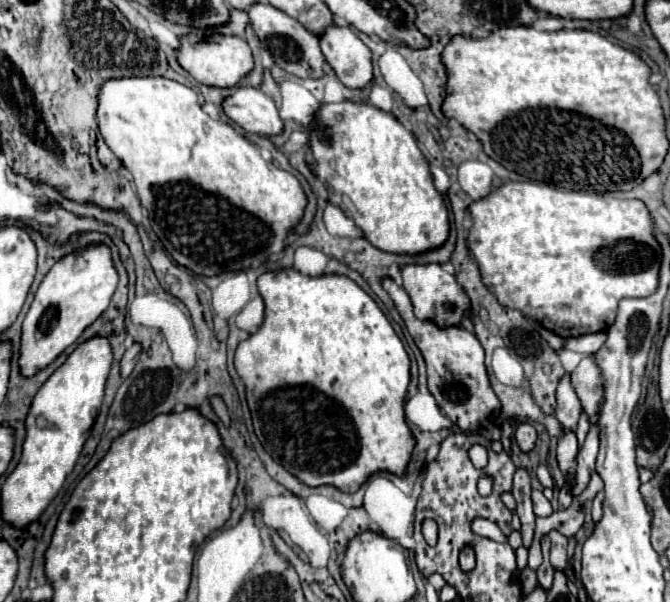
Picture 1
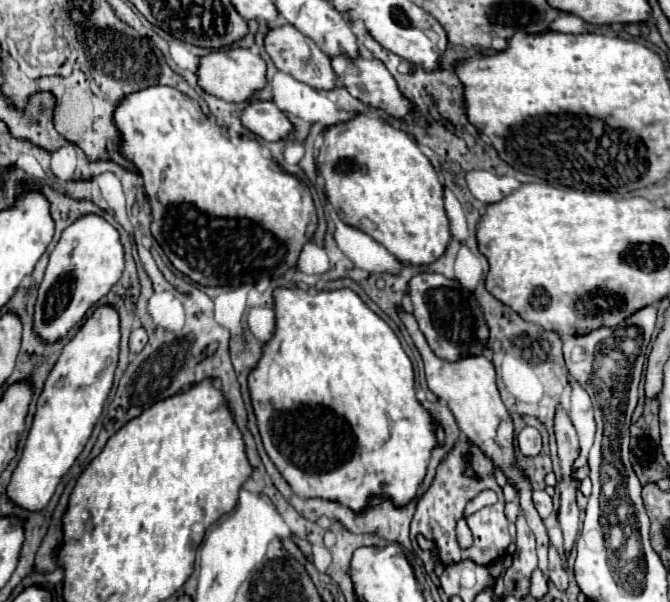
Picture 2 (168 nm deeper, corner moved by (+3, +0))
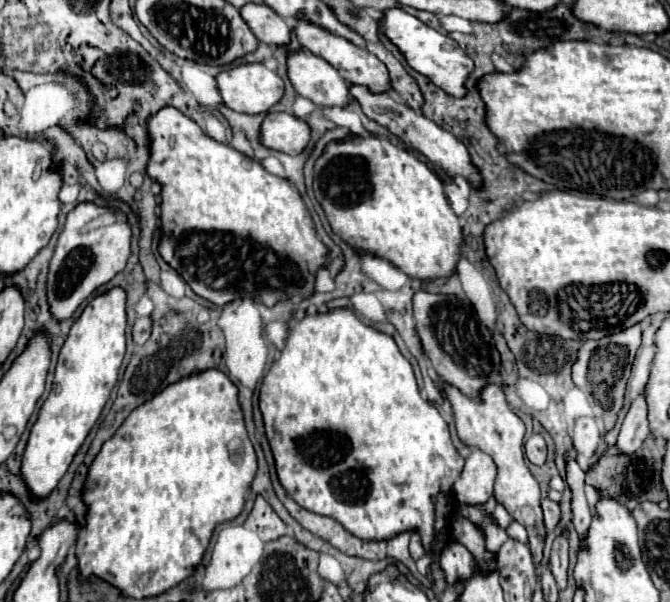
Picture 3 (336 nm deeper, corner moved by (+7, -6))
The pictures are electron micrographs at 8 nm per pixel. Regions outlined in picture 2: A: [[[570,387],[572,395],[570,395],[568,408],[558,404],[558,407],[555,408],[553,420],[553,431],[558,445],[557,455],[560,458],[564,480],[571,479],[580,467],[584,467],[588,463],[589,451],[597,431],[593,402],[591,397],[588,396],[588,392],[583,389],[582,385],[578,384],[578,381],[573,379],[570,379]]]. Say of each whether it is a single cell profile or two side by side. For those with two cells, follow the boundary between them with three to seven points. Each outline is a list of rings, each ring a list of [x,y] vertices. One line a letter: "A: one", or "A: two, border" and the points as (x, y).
A: two, border (568, 408), (568, 416), (575, 429), (579, 448), (572, 464), (573, 474)

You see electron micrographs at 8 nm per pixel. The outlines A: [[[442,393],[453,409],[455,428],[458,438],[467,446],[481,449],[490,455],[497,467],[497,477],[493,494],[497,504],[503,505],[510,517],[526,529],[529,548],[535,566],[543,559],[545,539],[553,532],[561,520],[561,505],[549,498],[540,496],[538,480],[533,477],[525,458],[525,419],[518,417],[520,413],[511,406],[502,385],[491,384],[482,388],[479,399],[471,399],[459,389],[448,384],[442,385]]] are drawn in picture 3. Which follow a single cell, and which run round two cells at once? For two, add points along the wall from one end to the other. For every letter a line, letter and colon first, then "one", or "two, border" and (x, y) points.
A: two, border (543, 498), (540, 501), (540, 505), (544, 528), (548, 532)

